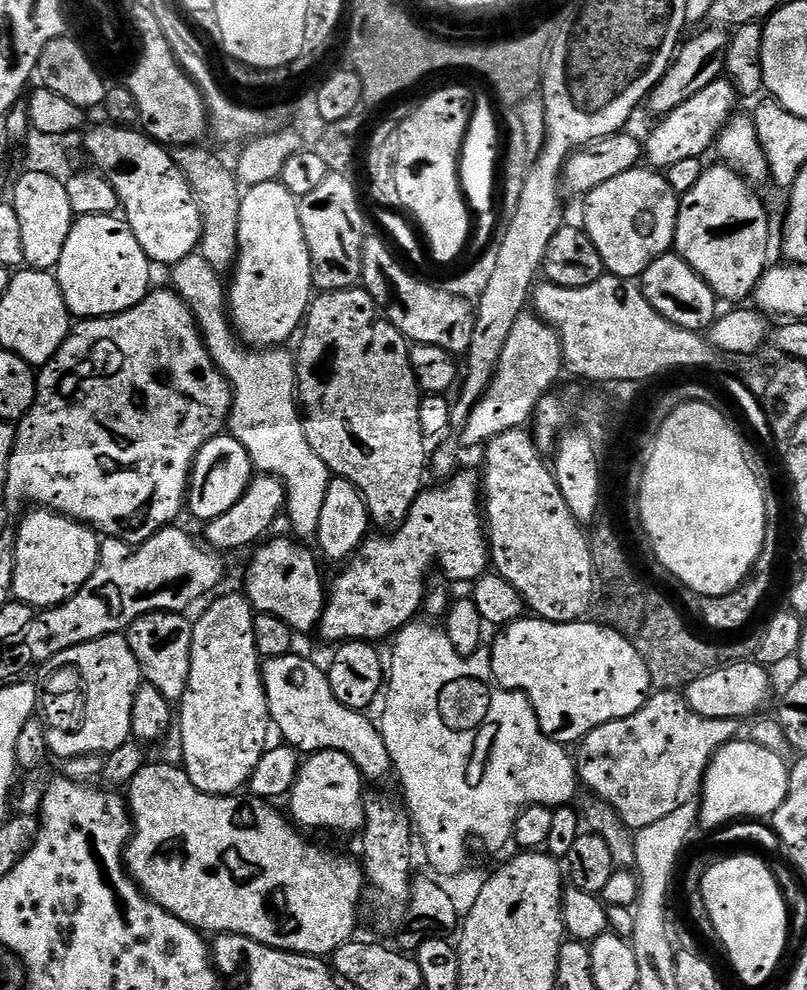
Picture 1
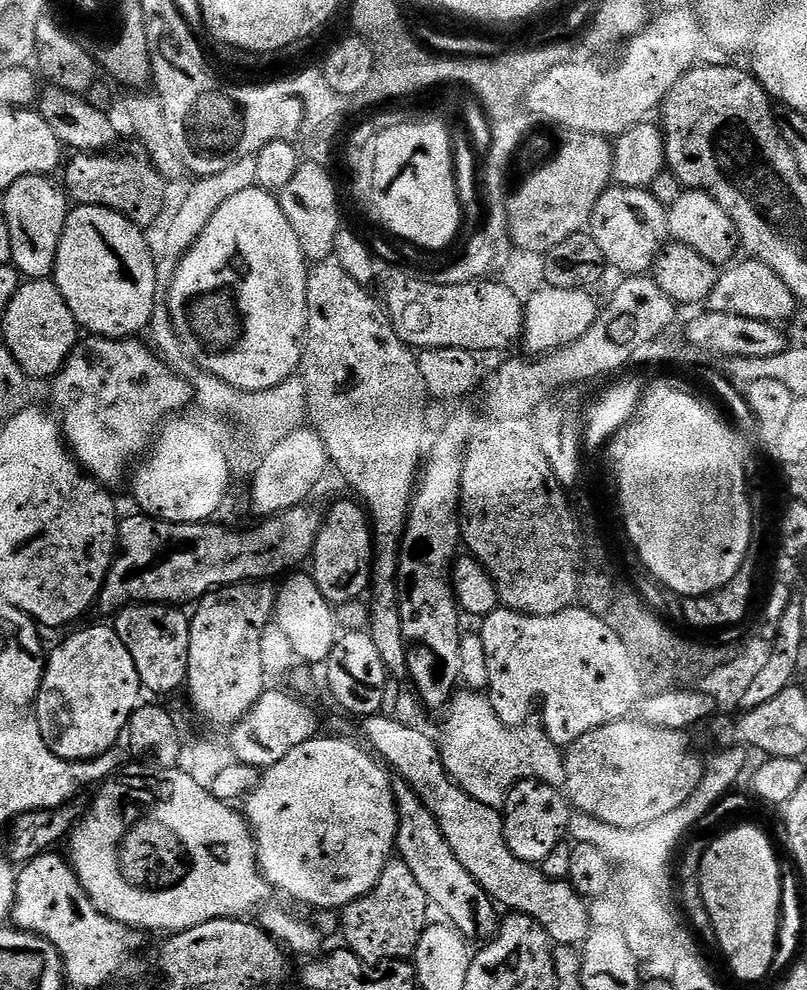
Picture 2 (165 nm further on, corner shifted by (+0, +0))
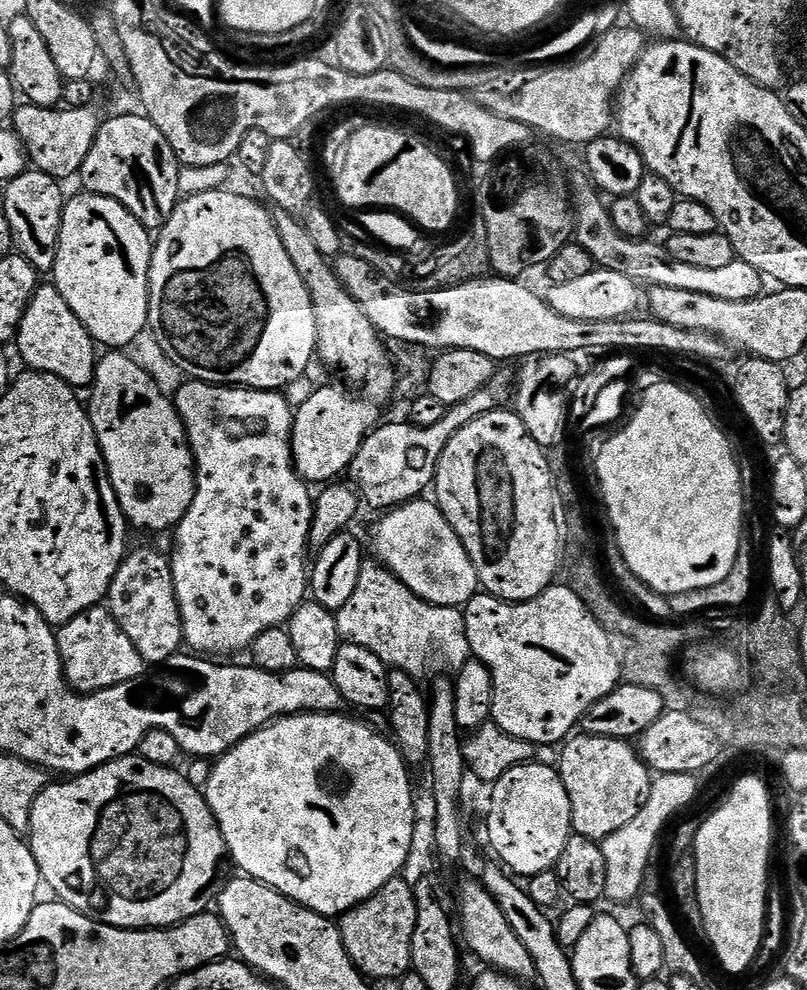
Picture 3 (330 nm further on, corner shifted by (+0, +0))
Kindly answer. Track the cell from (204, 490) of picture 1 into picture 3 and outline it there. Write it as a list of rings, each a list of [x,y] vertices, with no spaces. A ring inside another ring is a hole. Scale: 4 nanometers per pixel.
[[[108,350],[97,359],[96,362],[96,378],[91,385],[92,401],[87,401],[86,407],[88,417],[94,426],[94,434],[100,443],[100,449],[104,452],[104,461],[108,467],[108,476],[112,480],[112,485],[116,491],[116,497],[120,503],[120,509],[124,512],[124,518],[128,521],[133,529],[145,528],[148,532],[164,532],[175,529],[180,519],[186,514],[186,510],[190,510],[190,506],[194,502],[194,494],[196,493],[196,469],[192,463],[192,447],[188,444],[188,435],[184,433],[184,423],[180,420],[180,414],[176,410],[175,403],[152,381],[152,376],[140,364],[135,364],[130,357],[124,356],[123,351]]]

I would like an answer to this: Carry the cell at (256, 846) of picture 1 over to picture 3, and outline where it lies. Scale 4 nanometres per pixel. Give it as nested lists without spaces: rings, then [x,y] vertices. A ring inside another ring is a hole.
[[[133,754],[131,756],[119,756],[116,760],[111,760],[110,762],[106,762],[102,766],[93,768],[91,772],[83,772],[80,776],[73,776],[71,778],[65,779],[63,781],[65,784],[52,784],[52,782],[45,783],[44,789],[38,794],[38,798],[34,798],[34,806],[30,810],[30,826],[28,827],[26,833],[26,839],[32,849],[34,858],[38,862],[38,870],[40,871],[41,881],[43,881],[43,883],[47,885],[47,887],[48,884],[50,887],[52,887],[52,892],[54,895],[56,895],[53,897],[55,897],[57,901],[66,903],[74,910],[78,910],[82,914],[86,914],[90,918],[94,918],[95,920],[97,920],[98,922],[102,922],[103,924],[109,924],[110,926],[114,926],[115,928],[134,928],[137,930],[143,930],[145,928],[173,928],[176,924],[186,922],[190,918],[194,918],[198,914],[207,912],[213,907],[214,901],[217,899],[218,896],[216,875],[219,874],[220,867],[223,866],[224,860],[226,864],[228,847],[226,846],[226,842],[222,838],[222,830],[218,826],[218,822],[216,821],[216,819],[214,818],[214,814],[210,810],[208,799],[204,797],[203,791],[201,791],[201,789],[199,788],[195,788],[194,786],[190,786],[187,775],[185,775],[183,771],[176,771],[180,770],[177,770],[175,767],[163,768],[162,766],[154,766],[150,762],[146,762],[145,760],[143,760],[143,758],[139,756],[139,754]]]

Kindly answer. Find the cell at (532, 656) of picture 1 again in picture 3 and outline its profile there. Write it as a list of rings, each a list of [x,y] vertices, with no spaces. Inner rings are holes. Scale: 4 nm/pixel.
[[[557,582],[552,587],[546,589],[542,594],[538,594],[538,598],[527,600],[521,604],[509,604],[506,600],[499,600],[497,596],[489,596],[487,594],[477,594],[469,604],[464,605],[463,609],[464,621],[466,622],[466,634],[470,638],[470,646],[472,647],[472,656],[480,660],[490,670],[492,681],[494,682],[494,706],[492,707],[492,720],[506,734],[510,734],[514,738],[522,738],[526,742],[530,742],[534,746],[540,744],[556,744],[567,741],[573,735],[572,727],[579,725],[585,714],[590,708],[602,698],[606,698],[608,694],[614,691],[622,680],[622,660],[612,649],[614,643],[613,637],[600,625],[590,614],[590,610],[586,610],[586,606],[582,602],[582,598],[578,598],[578,594],[574,594],[574,590],[570,590],[567,583]]]

